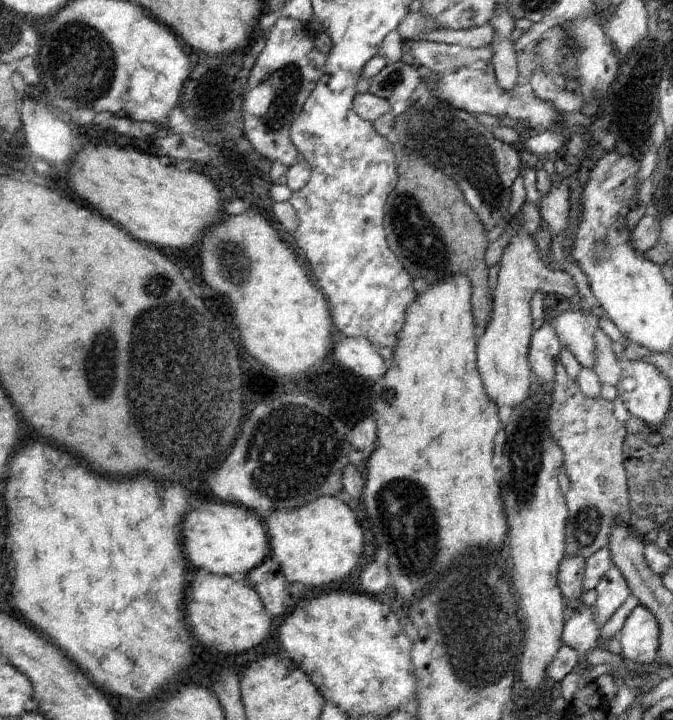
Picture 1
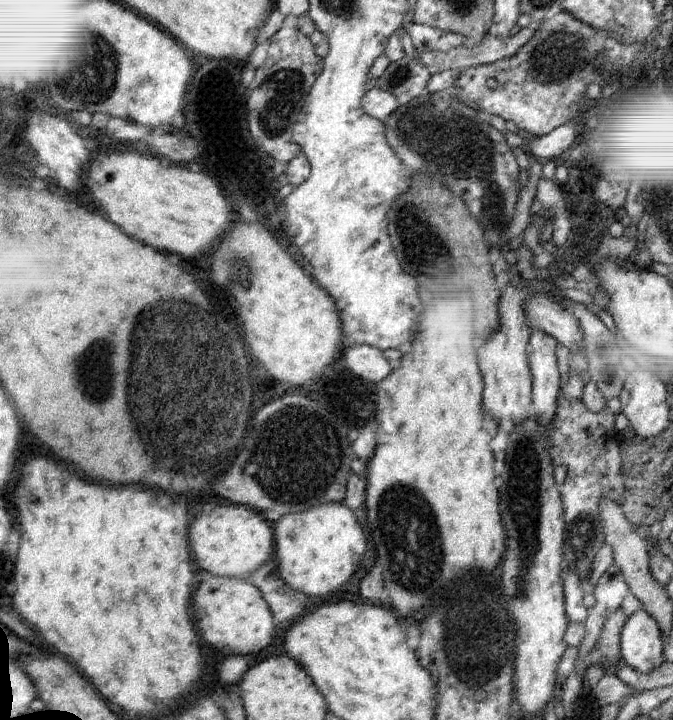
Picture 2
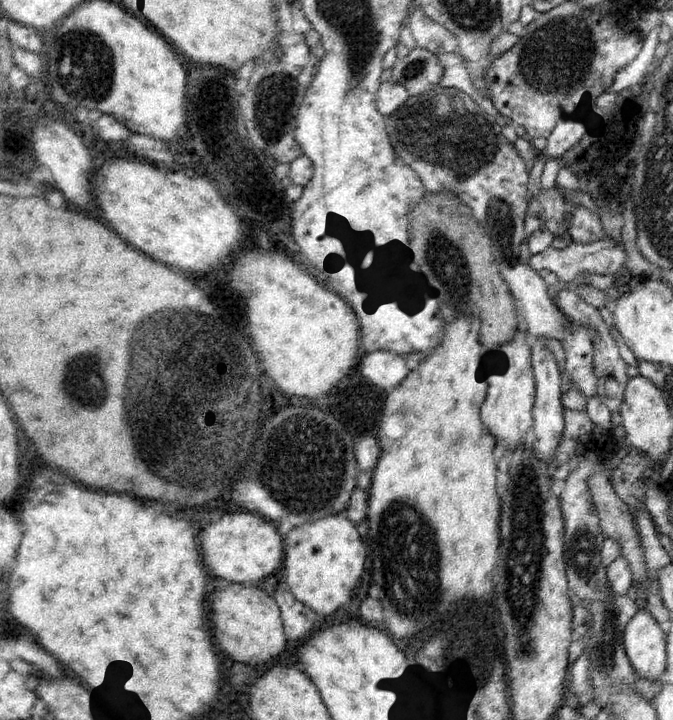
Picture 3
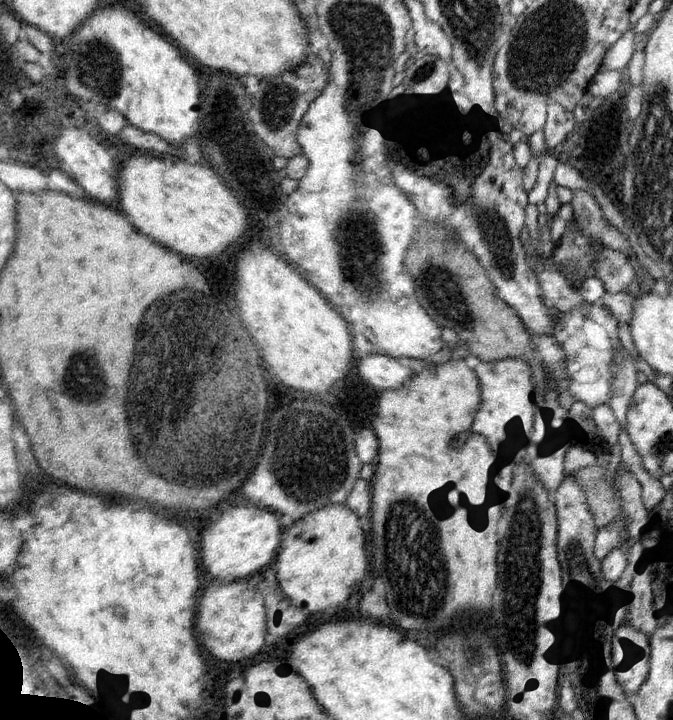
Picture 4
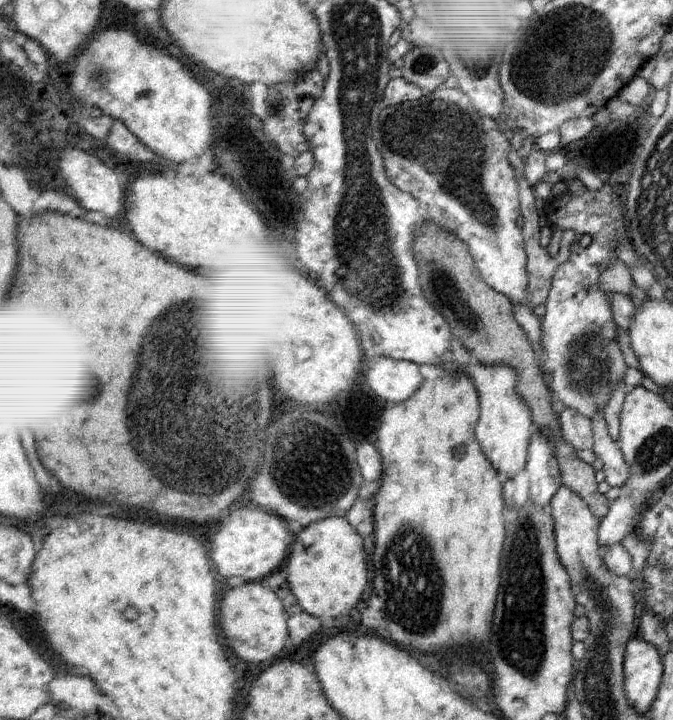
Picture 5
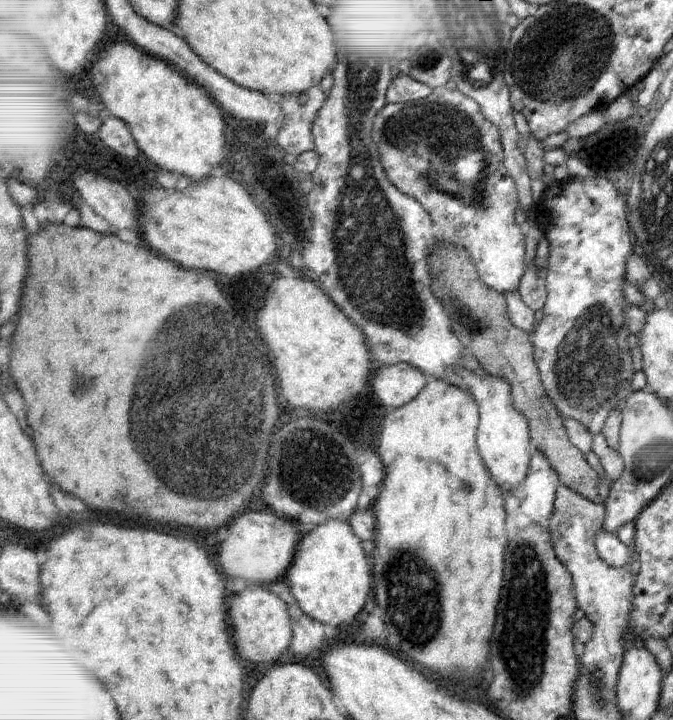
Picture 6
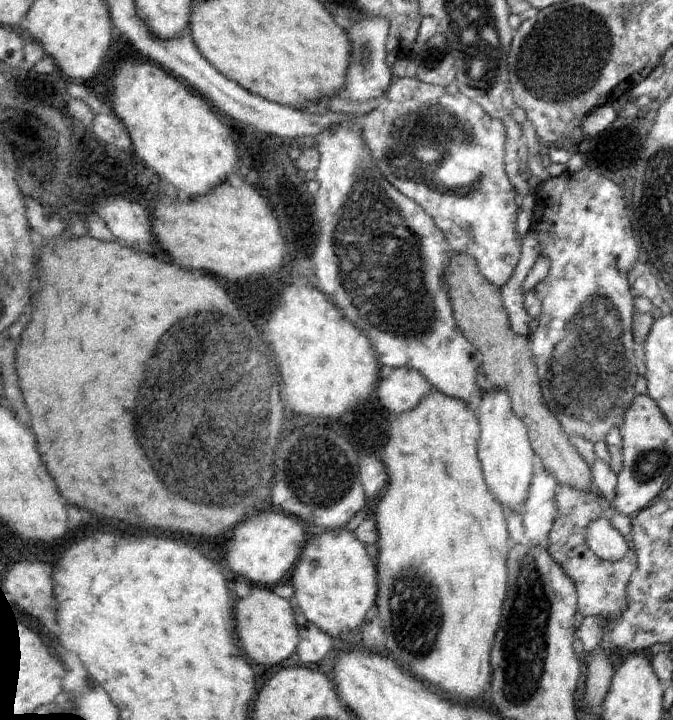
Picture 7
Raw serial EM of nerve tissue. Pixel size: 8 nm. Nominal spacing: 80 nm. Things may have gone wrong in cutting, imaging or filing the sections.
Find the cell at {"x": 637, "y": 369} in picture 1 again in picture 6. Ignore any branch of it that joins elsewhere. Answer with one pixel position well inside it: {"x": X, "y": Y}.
{"x": 652, "y": 446}

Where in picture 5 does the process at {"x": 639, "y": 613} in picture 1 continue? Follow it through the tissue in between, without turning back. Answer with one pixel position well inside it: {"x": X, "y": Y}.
{"x": 643, "y": 665}

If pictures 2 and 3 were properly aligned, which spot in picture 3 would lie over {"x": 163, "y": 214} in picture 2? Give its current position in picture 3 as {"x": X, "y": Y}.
{"x": 160, "y": 221}

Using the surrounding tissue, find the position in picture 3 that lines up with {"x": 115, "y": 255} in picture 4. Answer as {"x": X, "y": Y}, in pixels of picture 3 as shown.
{"x": 108, "y": 273}

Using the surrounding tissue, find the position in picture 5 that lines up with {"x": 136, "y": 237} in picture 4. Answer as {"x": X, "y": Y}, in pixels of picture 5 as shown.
{"x": 135, "y": 248}

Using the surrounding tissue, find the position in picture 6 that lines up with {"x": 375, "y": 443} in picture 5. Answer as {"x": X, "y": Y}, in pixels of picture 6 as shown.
{"x": 375, "y": 443}

